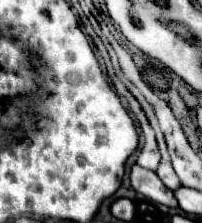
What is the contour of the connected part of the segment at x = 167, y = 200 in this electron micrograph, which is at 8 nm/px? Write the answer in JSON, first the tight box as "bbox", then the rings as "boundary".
{"bbox":[131,163,177,207],"boundary":[[[137,163],[131,167],[131,187],[145,195],[147,199],[153,199],[157,203],[163,203],[167,207],[177,207],[177,201],[173,197],[173,191],[167,191],[167,187],[163,187],[163,183],[159,183],[157,173],[147,171],[143,167],[139,167]]]}

